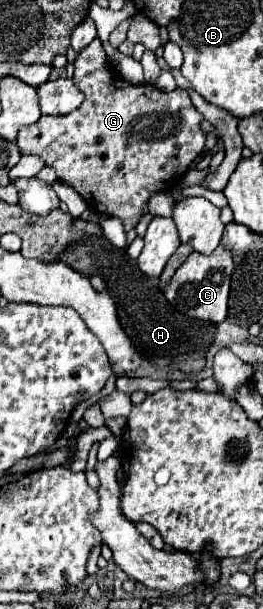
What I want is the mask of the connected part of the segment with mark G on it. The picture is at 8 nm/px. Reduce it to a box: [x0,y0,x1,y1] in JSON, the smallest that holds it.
[16,37,206,231]

